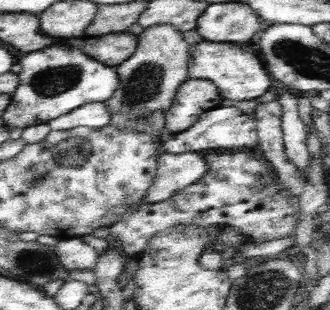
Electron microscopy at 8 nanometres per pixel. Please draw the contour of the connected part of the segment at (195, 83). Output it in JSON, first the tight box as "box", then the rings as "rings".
{"box":[165,77,223,138],"rings":[[[189,77],[183,83],[175,105],[165,114],[168,138],[188,131],[203,113],[220,106],[223,99],[213,81]]]}

